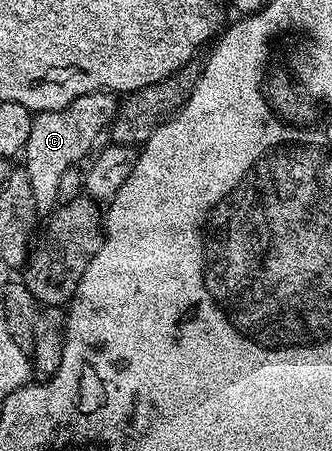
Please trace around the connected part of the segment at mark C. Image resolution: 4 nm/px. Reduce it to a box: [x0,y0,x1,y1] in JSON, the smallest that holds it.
[23,90,119,215]

